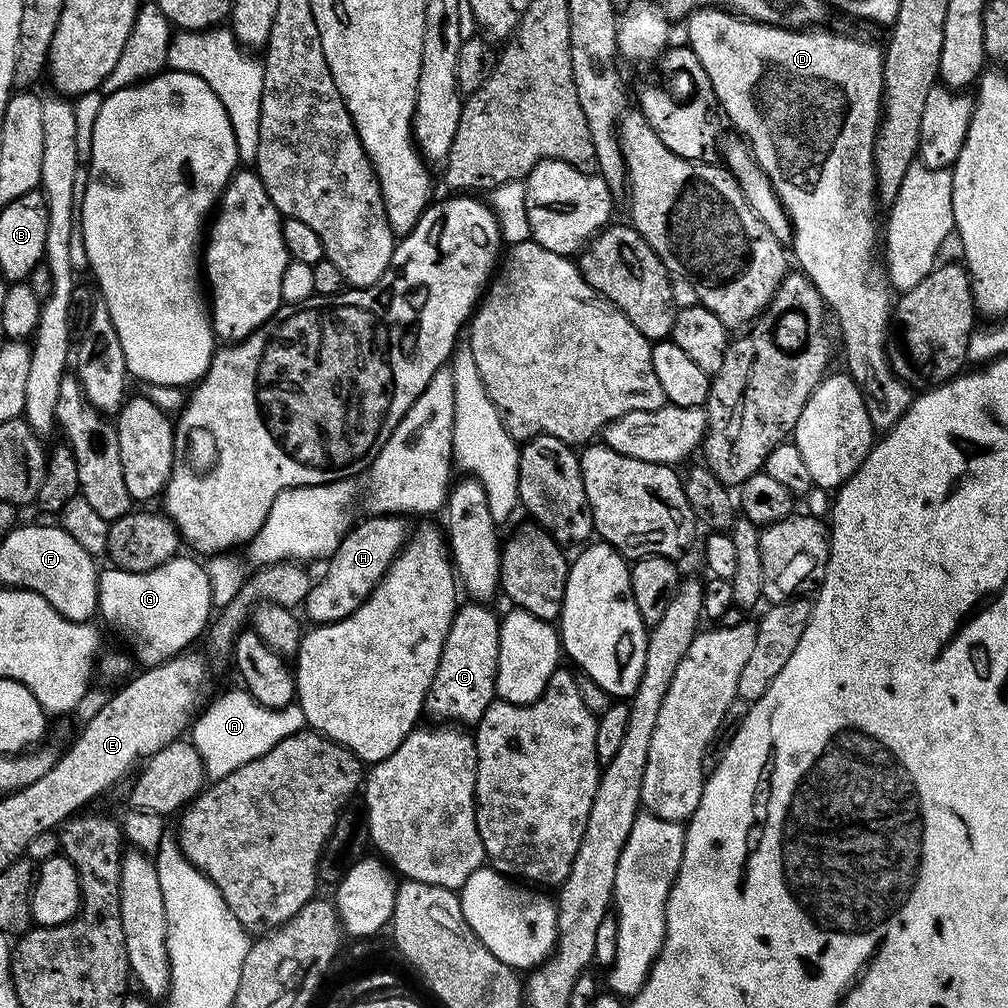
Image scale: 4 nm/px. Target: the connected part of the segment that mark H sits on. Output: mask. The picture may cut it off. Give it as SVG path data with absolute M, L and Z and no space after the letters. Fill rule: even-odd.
M372 514L369 520L344 533L344 541L327 561L328 569L313 583L308 597L304 599L303 611L308 611L313 625L333 624L358 610L362 602L376 589L394 558L404 547L410 528L396 514Z

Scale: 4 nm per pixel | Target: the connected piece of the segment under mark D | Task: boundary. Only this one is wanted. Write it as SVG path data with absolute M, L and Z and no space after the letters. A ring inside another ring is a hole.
M700 8L700 9L699 9L699 10L697 10L697 12L693 12L693 13L692 13L692 15L691 15L691 16L689 16L689 17L687 17L687 20L686 20L686 25L687 25L687 24L688 24L688 40L687 40L687 43L688 43L688 44L689 44L689 45L690 45L690 46L691 46L691 47L692 47L692 49L693 49L693 50L694 50L694 54L695 54L695 55L696 55L696 57L697 57L697 58L698 58L698 62L702 62L702 70L706 70L706 74L707 74L707 75L708 75L708 77L709 77L709 78L710 78L710 82L711 82L711 83L712 83L712 89L713 89L713 90L714 90L714 94L715 94L715 95L716 95L716 98L717 98L717 101L718 101L718 104L719 104L719 107L720 107L720 108L721 108L721 109L722 109L722 112L723 112L723 115L724 115L724 116L725 116L725 117L726 117L726 120L727 120L727 116L726 116L726 115L728 115L728 120L729 120L729 122L730 122L730 123L732 123L732 124L733 124L733 126L734 126L734 127L736 127L736 128L737 128L737 130L738 130L738 131L740 131L740 132L741 132L741 134L742 134L742 135L740 135L740 136L741 136L741 137L743 137L743 139L744 139L744 140L745 140L745 141L747 141L747 143L748 143L748 144L749 144L749 145L750 145L750 149L751 149L751 152L752 152L752 156L753 156L753 157L754 157L754 159L756 159L756 160L757 160L757 162L758 162L758 164L759 164L759 166L760 166L760 168L761 168L761 170L762 170L762 171L764 171L764 172L765 172L765 173L766 173L766 175L767 175L767 176L768 176L768 178L769 178L769 181L770 181L770 182L771 182L771 184L772 184L772 186L773 186L773 190L774 190L774 191L775 191L775 192L776 192L776 193L777 193L777 195L778 195L778 196L779 196L779 197L780 197L780 201L781 201L781 203L783 203L783 204L784 204L784 211L786 211L786 212L787 212L787 214L788 214L788 217L789 217L789 219L790 219L790 220L791 220L791 221L792 221L792 239L791 239L791 241L790 241L790 252L791 252L791 255L792 255L792 256L793 256L793 257L794 257L794 260L795 260L795 263L796 263L796 260L797 260L797 262L798 262L798 263L800 263L800 264L797 264L797 265L798 265L798 268L799 268L799 271L801 271L801 272L803 272L803 273L804 273L804 275L805 275L805 276L807 276L807 277L808 277L808 281L810 281L810 282L811 282L811 284L812 284L812 285L814 285L814 286L815 286L815 288L816 288L816 289L817 289L817 290L818 290L818 294L819 294L819 295L820 295L820 297L821 297L821 298L823 298L823 300L824 300L824 303L825 303L825 305L827 305L827 307L828 307L828 308L829 308L829 309L830 309L830 312L831 312L831 315L832 315L832 312L833 312L833 314L834 314L834 315L836 315L836 320L837 320L837 322L838 322L838 323L840 323L840 340L841 340L841 342L842 342L842 343L844 343L844 360L845 360L845 362L846 362L846 363L848 363L848 368L846 368L846 372L847 372L847 375L849 375L849 376L851 376L851 377L852 377L852 380L853 380L853 382L855 382L855 384L856 384L856 385L858 385L858 387L860 387L860 393L861 393L861 394L862 394L862 398L863 398L863 399L864 399L864 401L865 401L865 402L866 402L866 414L870 414L870 422L871 422L871 423L872 423L872 426L873 426L873 429L875 429L875 431L876 431L876 432L877 432L877 433L880 433L880 434L883 434L883 433L886 433L886 432L888 432L888 431L890 431L890 429L891 429L891 428L892 428L892 427L894 427L894 426L895 426L895 425L896 425L896 424L897 424L897 422L898 422L898 421L900 421L900 420L901 420L901 418L902 418L902 417L904 417L904 415L905 415L905 414L907 414L907 412L908 412L908 408L909 408L909 407L910 407L910 406L911 406L911 405L912 405L912 401L913 401L913 399L914 399L914 392L913 392L913 389L912 389L912 388L911 388L911 387L909 387L909 385L908 385L908 384L907 384L907 383L905 383L905 381L903 381L903 380L901 380L901 379L900 379L900 377L899 377L899 375L898 375L898 373L897 373L897 371L896 371L896 369L895 369L895 368L893 368L893 367L892 367L892 362L891 362L891 359L890 359L890 317L891 317L891 316L892 316L892 315L893 315L893 312L894 312L894 296L893 296L893 293L892 293L892 292L891 292L891 291L890 291L890 285L889 285L889 283L888 283L888 281L887 281L887 279L886 279L886 276L885 276L885 273L884 273L884 272L883 272L883 271L881 271L881 269L880 269L880 268L879 268L879 267L878 267L878 269L876 269L876 260L875 260L875 256L876 256L876 208L877 208L877 209L878 209L878 197L877 197L877 194L876 194L876 167L875 167L875 166L874 166L874 142L875 142L875 141L876 141L876 131L878 131L878 130L879 130L879 128L880 128L880 117L881 117L881 115L882 115L882 109L883 109L883 107L884 107L884 54L883 54L883 51L882 51L882 48L881 48L881 45L879 45L879 46L878 46L878 45L876 45L876 44L871 44L871 42L870 42L870 41L868 41L868 40L859 40L859 38L858 38L858 37L856 37L856 36L843 36L843 34L842 34L842 33L840 33L840 32L820 32L820 31L824 31L824 30L797 30L797 29L795 29L795 28L781 28L781 27L780 27L780 25L778 25L778 24L760 24L760 23L759 23L759 21L757 21L757 20L748 20L748 19L745 19L745 18L744 18L744 17L742 17L742 16L737 16L737 15L735 15L735 14L733 14L733 13L730 13L730 12L725 12L725 11L724 11L724 9L722 9L722 8Z

